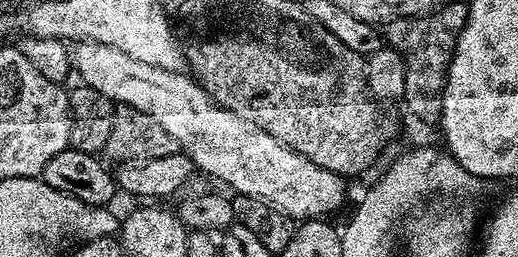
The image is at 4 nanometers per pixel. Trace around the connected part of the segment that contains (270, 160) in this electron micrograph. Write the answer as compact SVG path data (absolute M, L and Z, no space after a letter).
M79 41L73 46L72 69L75 74L82 76L81 84L100 91L108 100L119 105L131 105L136 107L136 111L144 111L144 115L152 115L152 119L156 119L156 123L160 123L160 127L164 127L164 131L176 139L179 150L194 162L195 170L202 172L203 169L208 176L218 181L227 181L235 189L235 194L260 199L276 207L276 211L295 219L318 219L330 215L326 213L340 208L346 197L346 185L342 182L345 180L339 174L322 169L294 149L281 145L272 139L272 135L268 135L268 131L260 131L260 127L240 119L240 115L221 109L198 86L193 76L185 72L172 73L148 63L140 63L140 59L132 59L132 55L116 51L116 47L98 45L94 41Z

